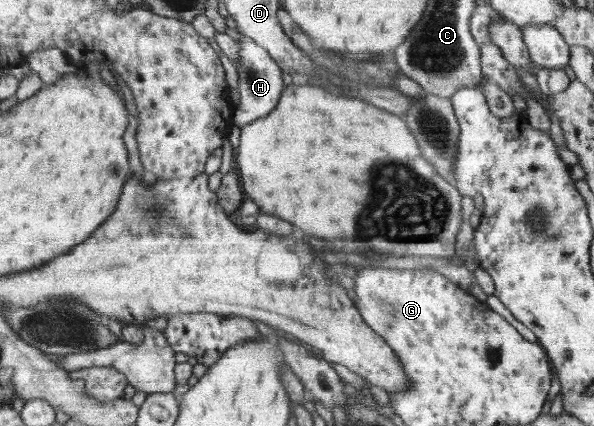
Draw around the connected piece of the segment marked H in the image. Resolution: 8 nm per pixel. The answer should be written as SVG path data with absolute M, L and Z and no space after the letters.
M242 36L238 39L241 43L240 65L237 65L238 87L239 87L239 106L235 108L234 123L239 127L248 125L257 119L266 117L274 111L279 104L284 85L283 69L272 59L270 53L261 45L258 45L254 39L248 36Z

